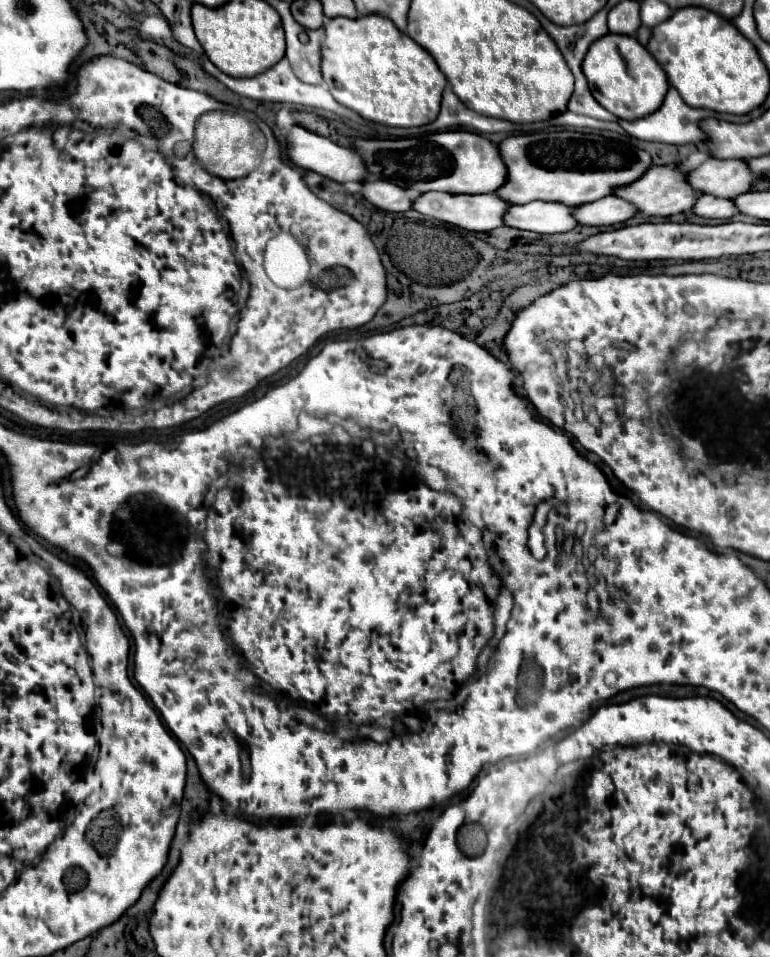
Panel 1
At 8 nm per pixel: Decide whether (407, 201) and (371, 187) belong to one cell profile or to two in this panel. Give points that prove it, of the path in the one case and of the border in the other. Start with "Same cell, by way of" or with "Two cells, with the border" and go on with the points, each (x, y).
Same cell, by way of (404, 200)

